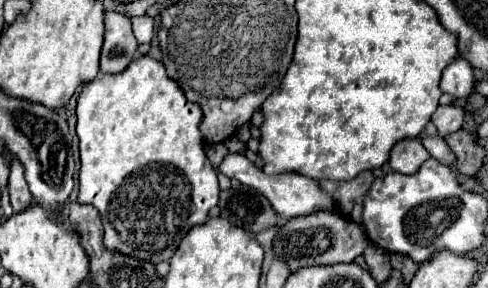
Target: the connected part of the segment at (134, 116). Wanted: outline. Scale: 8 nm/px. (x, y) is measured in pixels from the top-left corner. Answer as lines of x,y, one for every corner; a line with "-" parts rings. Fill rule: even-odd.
150,54
140,56
136,60
132,60
128,64
128,68
120,74
102,74
100,78
94,78
92,82
88,82
80,96
78,96
78,106
76,106
76,116
78,116
78,124
76,124
76,134
80,138
80,194
78,194
78,202
80,204
92,204
98,208
100,216
102,216
102,224
104,224
104,244
110,250
118,250
122,254
130,254
134,258
142,258
146,262
158,264
162,260
170,260
172,254
176,252
180,240
184,238
184,234
188,234
188,230
196,224
204,224
208,218
208,212
218,204
218,196
220,196
220,188
218,188
218,180
216,180
216,170
212,168
210,160
206,158
204,152
204,136
200,134
200,120
202,120
202,110
200,106
188,102
184,98
184,92
180,90
180,86
176,86
176,82
172,82
172,78
168,78
164,64
154,60

